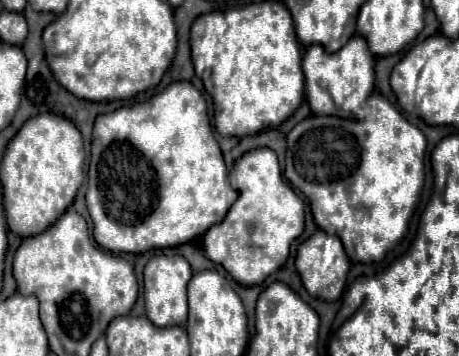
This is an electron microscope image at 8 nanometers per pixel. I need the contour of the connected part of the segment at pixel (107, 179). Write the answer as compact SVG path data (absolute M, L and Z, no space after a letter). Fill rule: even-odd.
M175 82L169 88L165 88L163 92L155 94L153 98L149 98L147 102L139 102L133 106L123 106L115 112L107 112L107 114L99 114L95 118L95 126L93 126L93 142L91 142L91 162L89 162L89 184L87 184L87 210L91 214L93 220L93 236L95 242L101 244L103 248L111 250L111 252L127 252L127 254L141 254L153 248L171 248L171 246L181 246L191 242L197 236L203 236L213 224L221 222L229 210L229 206L237 200L237 192L229 186L227 182L227 168L223 162L223 154L219 150L219 144L211 132L211 124L209 124L209 116L207 116L207 102L201 96L201 92L191 86L189 82Z

